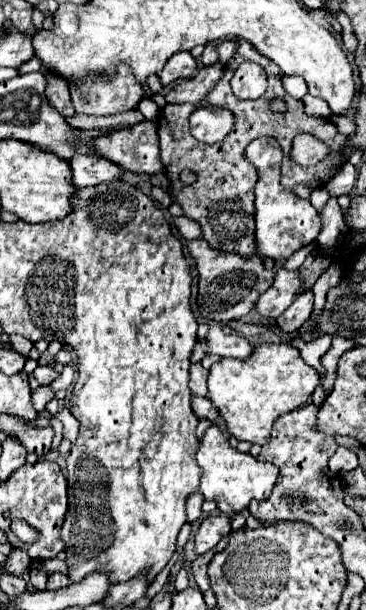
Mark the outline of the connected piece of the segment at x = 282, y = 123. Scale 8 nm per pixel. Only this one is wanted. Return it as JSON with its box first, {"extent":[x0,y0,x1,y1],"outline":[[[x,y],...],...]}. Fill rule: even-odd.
{"extent":[159,46,347,258],"outline":[[[241,46],[231,62],[227,62],[225,72],[221,82],[207,94],[205,102],[211,106],[225,106],[233,116],[235,124],[231,132],[225,136],[223,142],[215,144],[199,144],[191,132],[189,132],[189,116],[191,112],[197,110],[197,104],[167,104],[161,110],[159,116],[159,140],[161,140],[161,162],[165,166],[165,172],[173,184],[173,194],[175,200],[181,204],[183,212],[187,218],[195,220],[201,230],[203,238],[209,242],[209,246],[217,252],[233,252],[239,254],[241,258],[249,258],[255,254],[255,214],[253,214],[253,184],[255,184],[255,170],[249,166],[249,160],[245,158],[245,148],[249,142],[261,136],[271,136],[281,144],[283,150],[283,162],[281,162],[281,172],[283,172],[283,184],[295,192],[301,198],[309,198],[311,190],[323,186],[339,166],[343,164],[343,152],[347,148],[347,136],[337,130],[337,126],[327,120],[327,118],[317,118],[317,116],[307,116],[303,112],[303,104],[297,104],[295,98],[287,96],[281,84],[281,70],[279,68],[265,68],[267,78],[269,78],[269,88],[267,92],[257,98],[257,100],[239,100],[229,86],[229,80],[235,72],[235,66],[243,60],[251,60],[249,48]],[[271,98],[285,98],[287,100],[287,112],[283,114],[273,114],[269,110],[269,100]],[[309,132],[317,140],[325,142],[329,148],[329,154],[325,160],[321,160],[317,166],[305,168],[295,162],[291,162],[291,142],[297,134]],[[189,168],[195,172],[197,180],[193,184],[183,184],[179,180],[179,174]]]}

